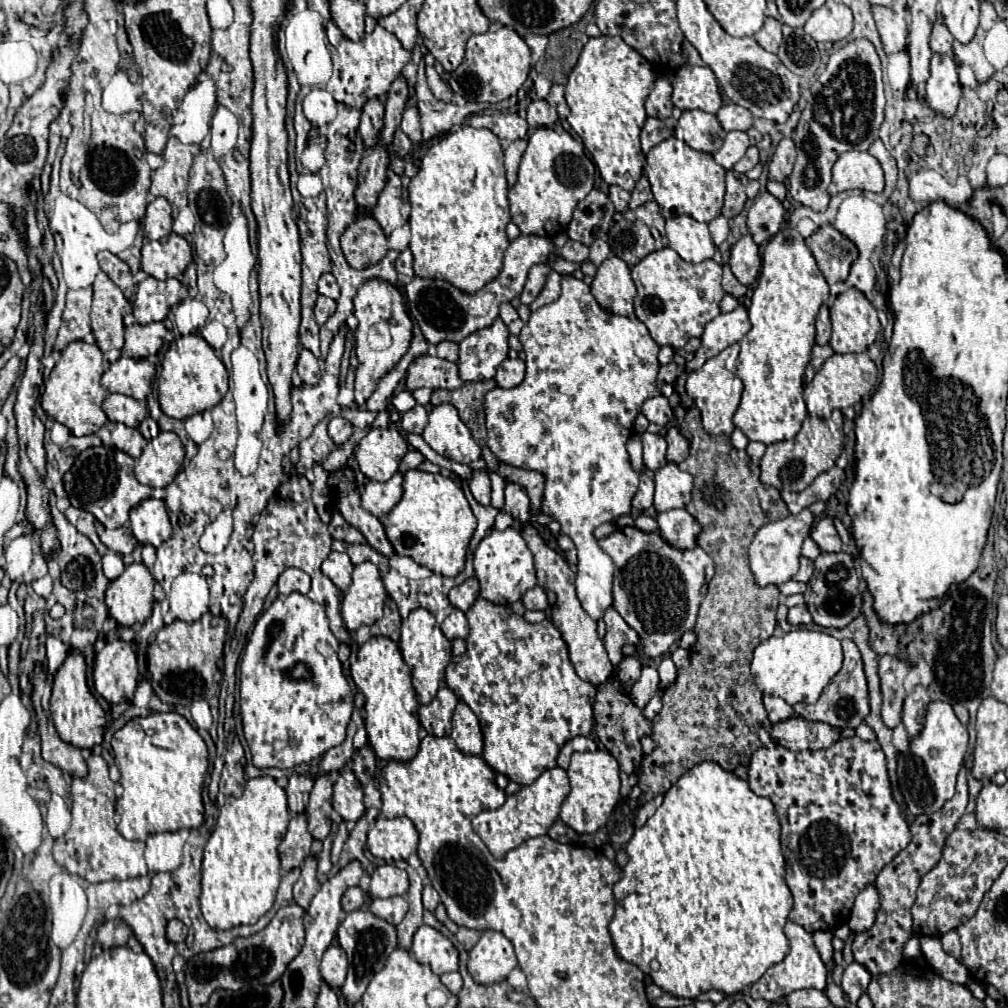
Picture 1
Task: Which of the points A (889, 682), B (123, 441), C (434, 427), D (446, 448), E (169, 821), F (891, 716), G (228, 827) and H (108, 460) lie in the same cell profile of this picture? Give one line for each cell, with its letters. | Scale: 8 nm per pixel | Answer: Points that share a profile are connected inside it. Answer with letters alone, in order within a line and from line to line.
A F
B
C D
E
G
H

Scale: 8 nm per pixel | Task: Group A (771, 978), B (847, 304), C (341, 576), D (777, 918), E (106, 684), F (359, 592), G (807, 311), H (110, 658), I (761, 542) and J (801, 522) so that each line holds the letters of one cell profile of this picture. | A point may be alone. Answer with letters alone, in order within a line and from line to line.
A
B
C
D
E H
F
G
I J

